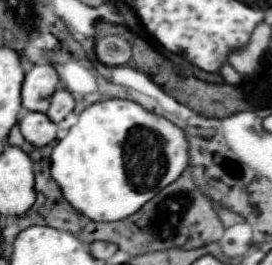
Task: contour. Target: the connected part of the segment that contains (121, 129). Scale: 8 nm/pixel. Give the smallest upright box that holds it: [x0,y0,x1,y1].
[52,99,190,221]

